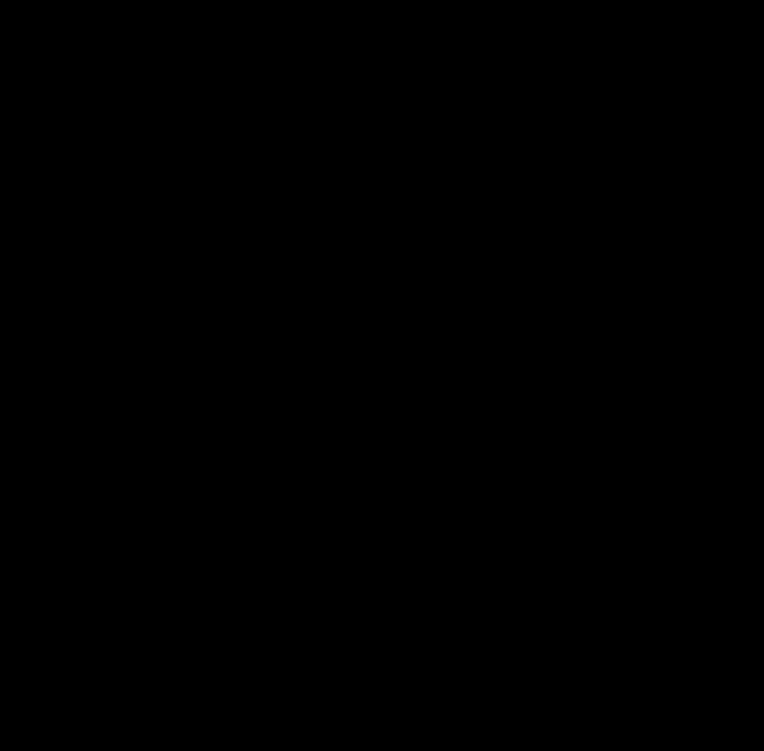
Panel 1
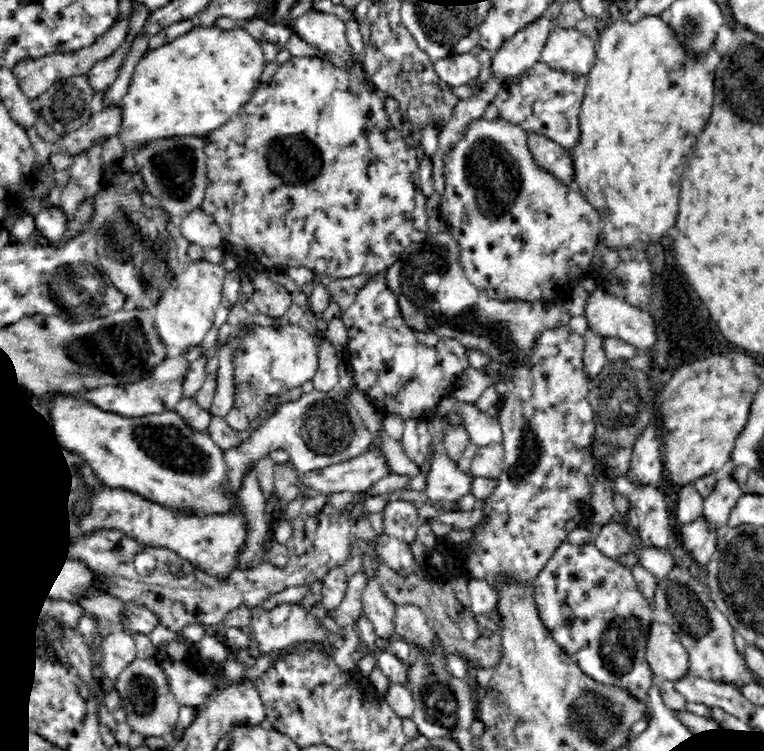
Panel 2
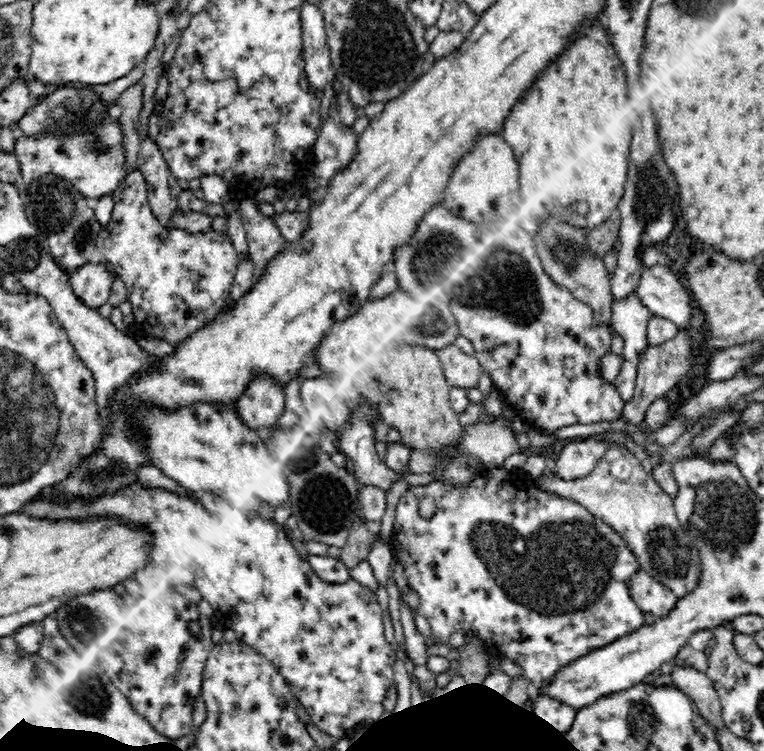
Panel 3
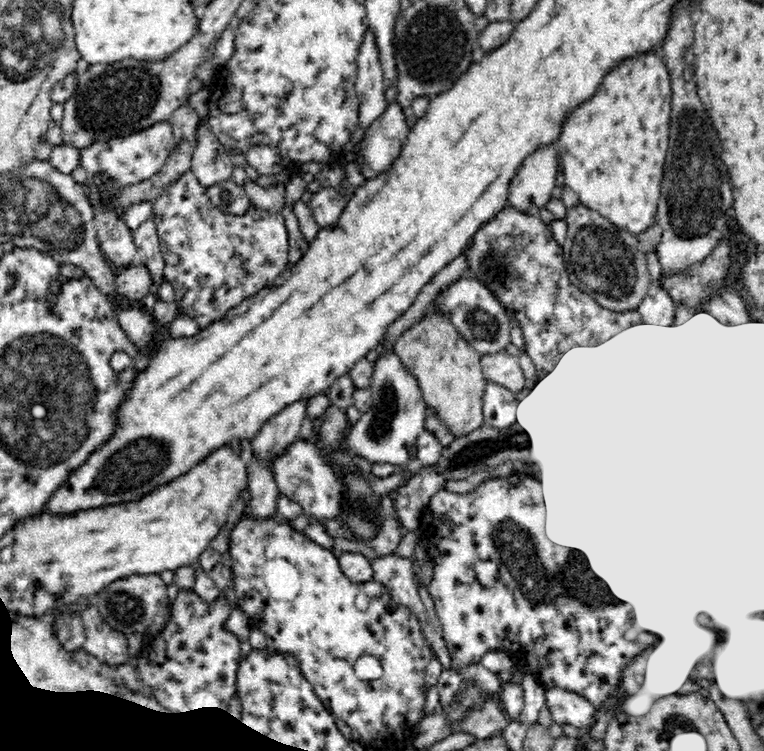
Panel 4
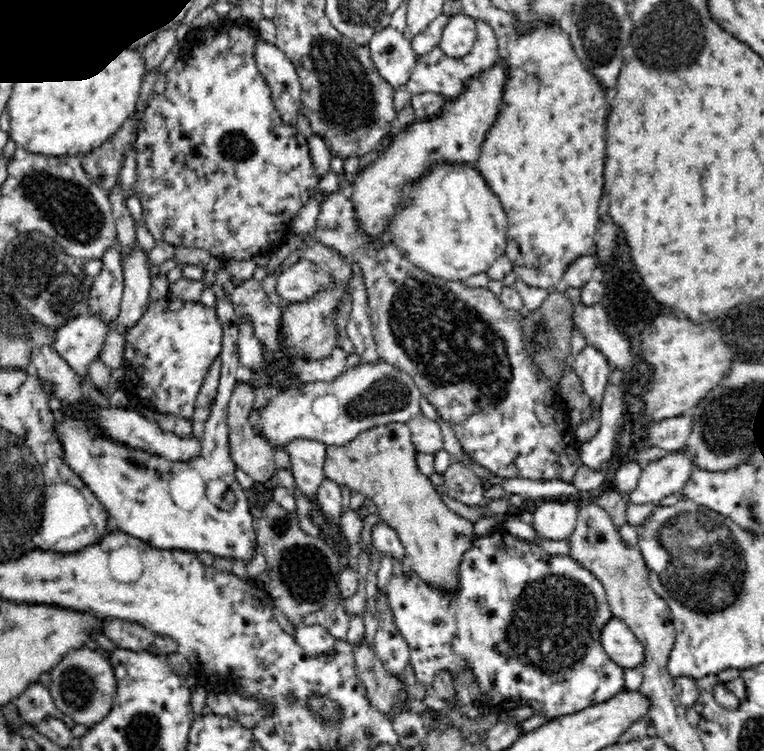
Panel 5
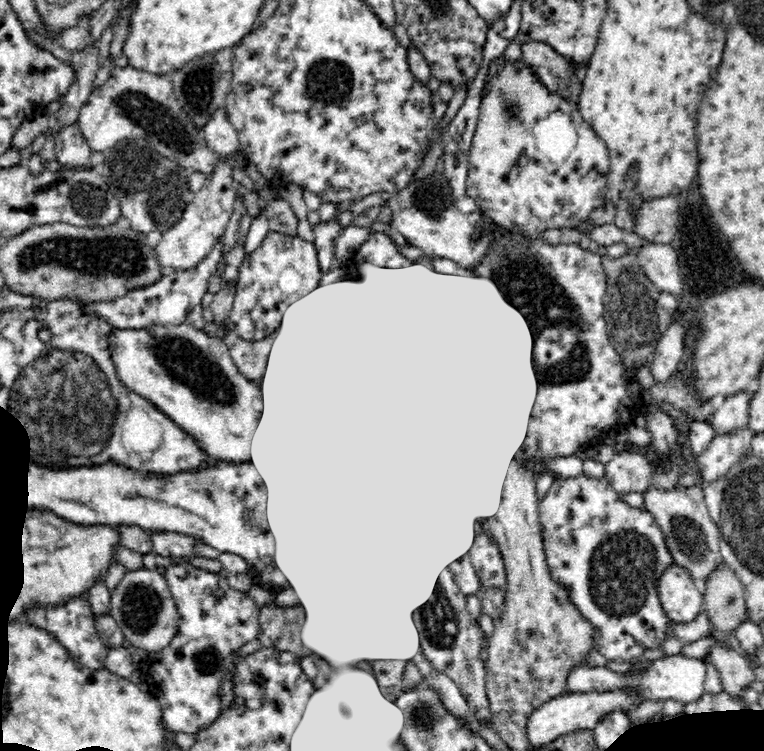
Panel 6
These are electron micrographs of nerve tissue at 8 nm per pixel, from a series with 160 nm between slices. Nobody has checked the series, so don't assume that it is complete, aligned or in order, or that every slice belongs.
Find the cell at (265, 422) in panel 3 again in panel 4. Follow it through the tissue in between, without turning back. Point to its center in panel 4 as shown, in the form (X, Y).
(282, 433)

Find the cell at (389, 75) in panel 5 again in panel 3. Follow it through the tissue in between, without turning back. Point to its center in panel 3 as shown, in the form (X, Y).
(425, 0)

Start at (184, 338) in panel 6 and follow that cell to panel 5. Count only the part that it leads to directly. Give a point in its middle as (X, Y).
(166, 503)

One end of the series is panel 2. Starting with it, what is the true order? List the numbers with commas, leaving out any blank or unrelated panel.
2, 6, 5, 3, 4

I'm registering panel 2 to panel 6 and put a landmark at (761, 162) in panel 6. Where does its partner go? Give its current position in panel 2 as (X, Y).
(746, 225)

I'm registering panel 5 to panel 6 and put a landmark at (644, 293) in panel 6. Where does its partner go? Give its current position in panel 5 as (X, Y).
(556, 340)

